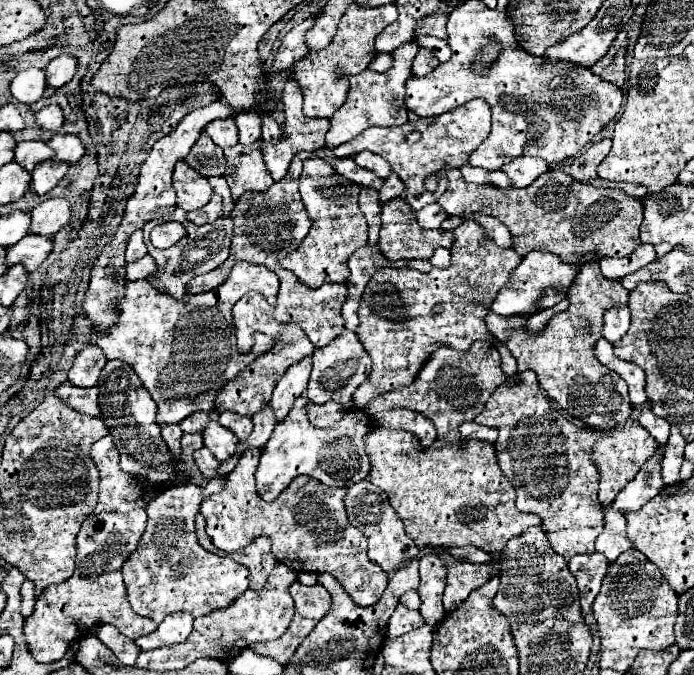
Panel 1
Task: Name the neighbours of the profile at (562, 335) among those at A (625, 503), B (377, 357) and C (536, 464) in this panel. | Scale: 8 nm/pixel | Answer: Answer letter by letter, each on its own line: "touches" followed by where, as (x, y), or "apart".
A: touches (637, 474)
B: touches (487, 328)
C: touches (594, 463)

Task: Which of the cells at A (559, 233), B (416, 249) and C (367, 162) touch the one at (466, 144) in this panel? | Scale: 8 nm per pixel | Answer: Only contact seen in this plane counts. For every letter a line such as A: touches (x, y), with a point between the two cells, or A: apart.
A: touches (445, 190)
B: touches (410, 205)
C: touches (376, 154)

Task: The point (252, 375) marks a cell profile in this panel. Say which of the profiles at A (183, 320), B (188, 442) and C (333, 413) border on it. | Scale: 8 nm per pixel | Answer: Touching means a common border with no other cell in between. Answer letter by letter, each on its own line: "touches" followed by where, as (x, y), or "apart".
A: touches (240, 371)
B: apart
C: apart

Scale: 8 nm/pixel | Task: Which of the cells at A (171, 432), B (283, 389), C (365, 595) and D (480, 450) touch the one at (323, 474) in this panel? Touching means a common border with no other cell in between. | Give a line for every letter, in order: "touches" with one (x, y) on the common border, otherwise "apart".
A: apart
B: touches (290, 409)
C: touches (289, 484)
D: touches (366, 451)

